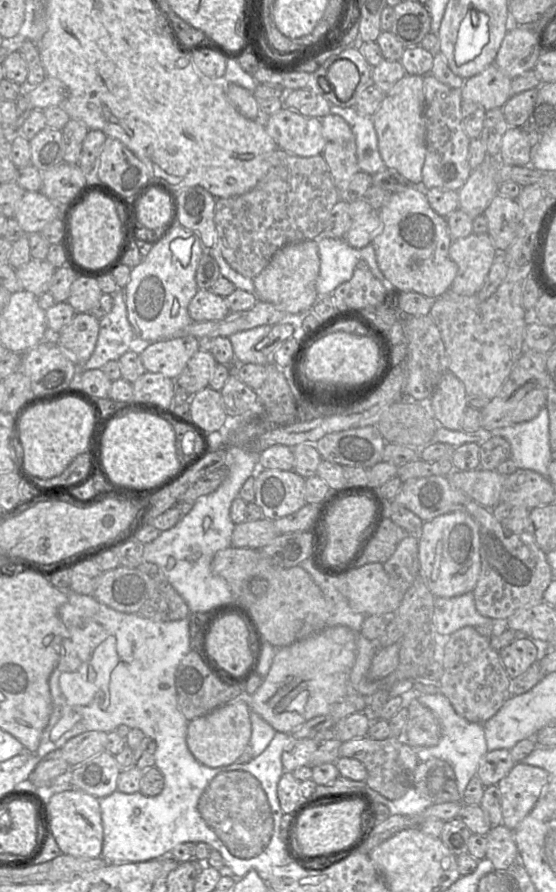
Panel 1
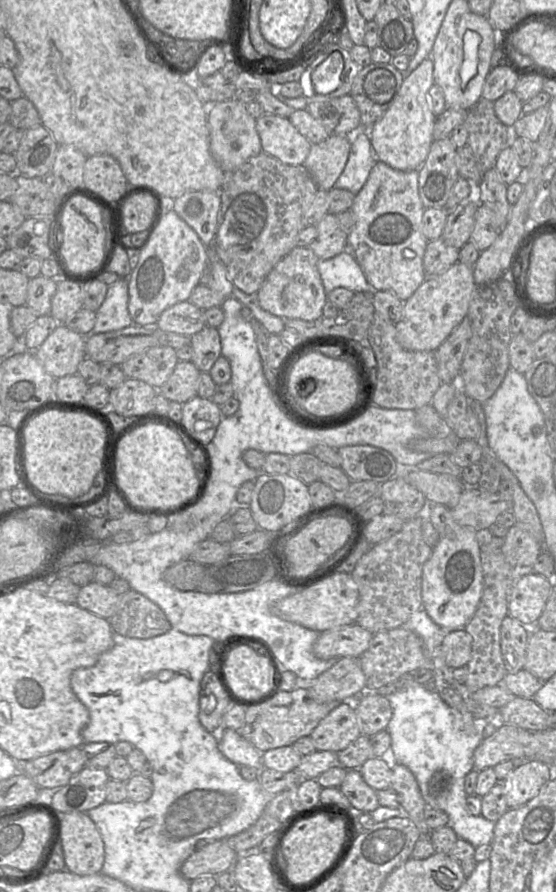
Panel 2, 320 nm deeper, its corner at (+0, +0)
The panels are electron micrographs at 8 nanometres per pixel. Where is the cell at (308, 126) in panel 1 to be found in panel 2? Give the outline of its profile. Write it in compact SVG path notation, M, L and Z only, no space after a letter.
M263 114L256 119L262 151L284 164L303 165L311 142L286 117Z

